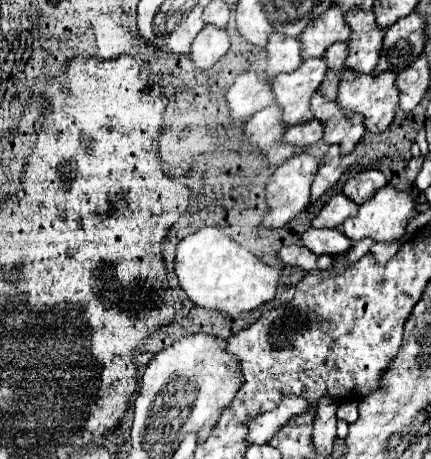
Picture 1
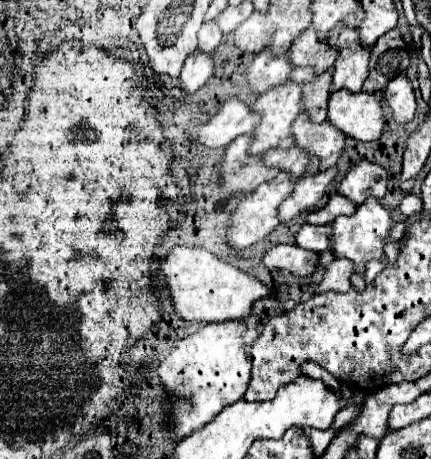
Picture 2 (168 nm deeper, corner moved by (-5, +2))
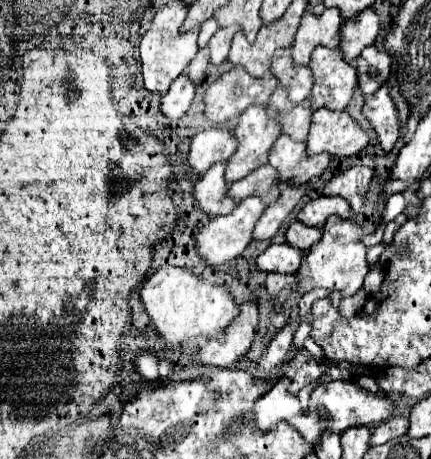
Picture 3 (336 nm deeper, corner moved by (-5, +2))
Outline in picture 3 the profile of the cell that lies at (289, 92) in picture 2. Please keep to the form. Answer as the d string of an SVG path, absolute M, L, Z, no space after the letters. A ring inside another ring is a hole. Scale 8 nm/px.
M248 106L248 110L236 120L232 134L236 136L238 146L226 162L224 178L228 184L266 164L268 150L280 136L280 126L276 120L268 118L264 106Z

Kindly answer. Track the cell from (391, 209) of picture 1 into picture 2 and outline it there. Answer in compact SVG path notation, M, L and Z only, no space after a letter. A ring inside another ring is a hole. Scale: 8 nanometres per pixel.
M368 198L364 204L360 204L356 208L354 216L340 216L340 218L336 218L336 222L332 222L332 228L334 228L332 254L336 258L350 258L356 264L356 272L362 274L366 262L386 260L384 244L386 244L386 236L390 234L394 224L396 222L392 218L392 210L386 208L380 200Z

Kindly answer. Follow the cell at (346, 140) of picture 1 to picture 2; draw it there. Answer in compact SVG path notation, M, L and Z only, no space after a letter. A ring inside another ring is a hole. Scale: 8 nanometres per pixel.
M306 112L296 118L292 132L296 136L296 146L304 146L310 154L320 158L320 170L336 166L338 158L344 152L346 136L330 122L312 122Z

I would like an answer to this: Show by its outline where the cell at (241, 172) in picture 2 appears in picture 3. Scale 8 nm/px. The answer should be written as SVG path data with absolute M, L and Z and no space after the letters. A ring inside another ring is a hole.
M216 164L204 174L198 184L194 186L194 200L200 204L200 210L208 216L230 214L234 210L234 202L228 200L228 184L224 182L224 164Z

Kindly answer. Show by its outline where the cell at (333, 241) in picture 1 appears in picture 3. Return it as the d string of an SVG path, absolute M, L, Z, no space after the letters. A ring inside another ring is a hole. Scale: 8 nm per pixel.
M294 222L290 224L290 228L286 230L286 242L294 248L300 248L302 252L310 250L318 240L320 240L320 228L308 228L302 222Z

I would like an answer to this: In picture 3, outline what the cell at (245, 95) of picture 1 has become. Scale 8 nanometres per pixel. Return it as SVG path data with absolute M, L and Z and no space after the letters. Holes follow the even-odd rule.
M208 128L192 138L188 166L196 176L202 176L216 162L226 162L236 150L236 138L226 128Z

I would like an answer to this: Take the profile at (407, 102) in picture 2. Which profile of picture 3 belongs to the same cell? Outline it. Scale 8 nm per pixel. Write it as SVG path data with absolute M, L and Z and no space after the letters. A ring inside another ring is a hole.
M382 86L376 94L372 94L372 98L366 100L362 114L372 124L372 128L376 130L380 148L388 154L394 148L396 140L400 138L400 132L398 132L396 106L394 106L392 98L388 96L386 86Z

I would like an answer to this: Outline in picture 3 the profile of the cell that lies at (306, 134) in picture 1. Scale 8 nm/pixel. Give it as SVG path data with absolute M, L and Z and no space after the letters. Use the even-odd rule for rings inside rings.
M262 166L260 170L232 182L228 188L228 196L234 202L242 202L248 196L258 196L264 202L264 206L268 206L278 198L280 190L276 186L276 170L272 170L272 166Z

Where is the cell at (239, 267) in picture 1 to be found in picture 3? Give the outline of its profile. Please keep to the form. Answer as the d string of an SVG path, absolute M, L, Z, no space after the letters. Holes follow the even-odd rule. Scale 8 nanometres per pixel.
M162 266L142 288L140 302L150 316L156 332L170 344L182 344L192 338L220 338L228 324L238 316L238 306L222 286L204 282L200 276L174 266Z

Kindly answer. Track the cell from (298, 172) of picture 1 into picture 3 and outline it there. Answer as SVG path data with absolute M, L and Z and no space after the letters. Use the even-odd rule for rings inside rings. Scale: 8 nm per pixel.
M246 198L238 208L234 208L234 212L230 212L228 216L216 216L212 218L196 236L196 252L202 260L206 260L206 264L210 268L220 266L236 256L240 256L244 252L244 248L252 242L252 230L256 220L260 218L260 214L264 212L264 204L260 202L260 198Z

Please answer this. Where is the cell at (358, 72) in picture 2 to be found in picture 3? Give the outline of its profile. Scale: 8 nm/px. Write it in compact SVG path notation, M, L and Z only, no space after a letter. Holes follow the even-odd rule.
M324 46L314 48L308 66L314 76L314 86L310 92L312 110L344 110L352 98L354 88L358 86L356 68L340 58L338 48L332 50Z

